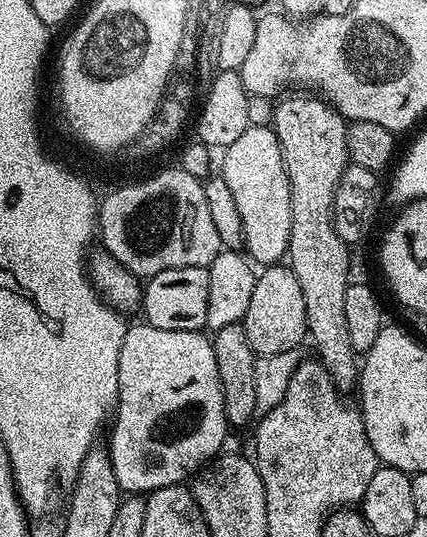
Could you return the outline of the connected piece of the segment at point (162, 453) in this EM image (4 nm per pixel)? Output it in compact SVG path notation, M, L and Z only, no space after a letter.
M148 323L140 324L126 328L123 347L119 347L117 404L107 444L115 479L129 495L148 495L156 489L188 482L222 452L227 430L212 340L201 331L163 331Z

